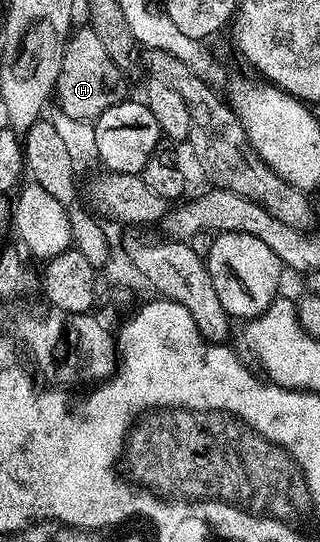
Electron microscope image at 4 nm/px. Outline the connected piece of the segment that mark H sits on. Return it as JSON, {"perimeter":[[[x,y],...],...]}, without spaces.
{"perimeter":[[[83,28],[69,37],[64,47],[64,58],[61,60],[61,72],[57,78],[54,102],[60,106],[62,112],[72,116],[75,120],[95,120],[114,104],[125,101],[125,75],[115,66],[114,60],[102,48],[101,41],[92,29]]]}

